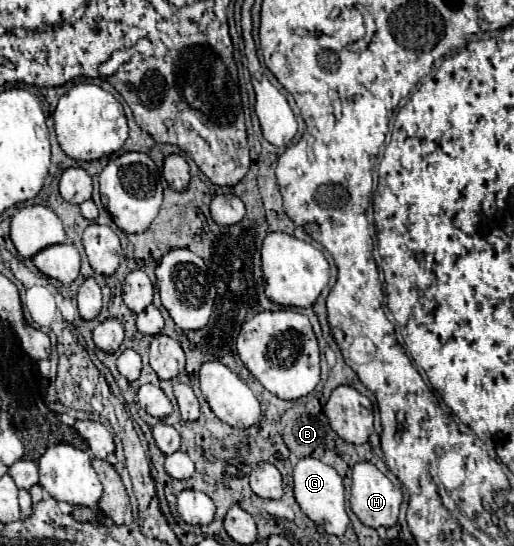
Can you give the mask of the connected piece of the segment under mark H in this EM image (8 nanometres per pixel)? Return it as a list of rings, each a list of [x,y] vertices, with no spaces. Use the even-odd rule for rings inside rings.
[[[362,461],[352,469],[350,507],[368,527],[392,527],[398,521],[402,491],[372,463]]]

